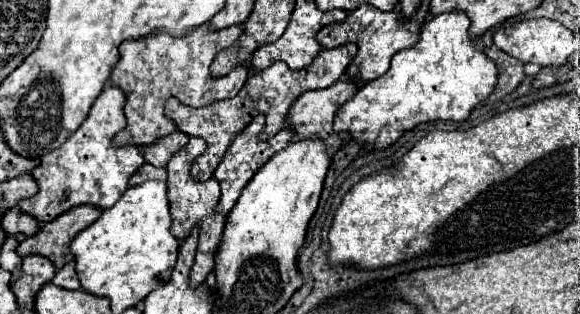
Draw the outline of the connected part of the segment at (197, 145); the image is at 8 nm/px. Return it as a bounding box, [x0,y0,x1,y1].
[167,138,223,240]

